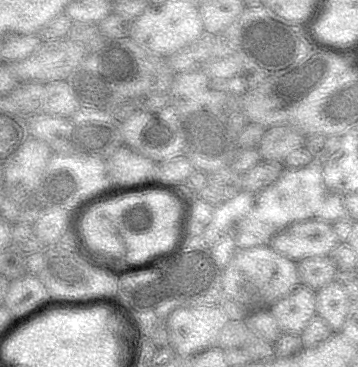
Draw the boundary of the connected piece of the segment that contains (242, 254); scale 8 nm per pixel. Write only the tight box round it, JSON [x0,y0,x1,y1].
[219,246,301,321]

